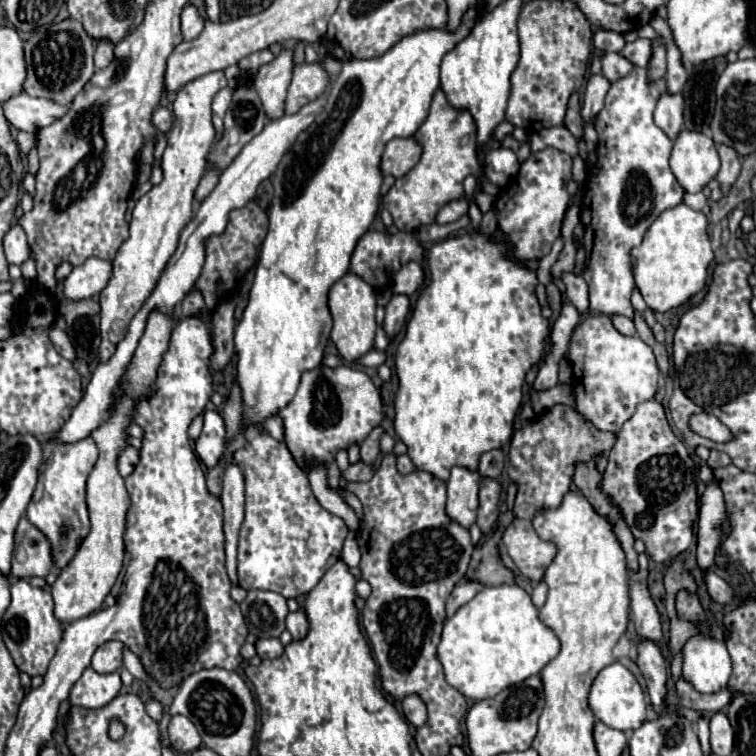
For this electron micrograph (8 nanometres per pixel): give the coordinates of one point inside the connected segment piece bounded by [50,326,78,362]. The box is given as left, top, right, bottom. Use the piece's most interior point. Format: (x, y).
(61, 342)

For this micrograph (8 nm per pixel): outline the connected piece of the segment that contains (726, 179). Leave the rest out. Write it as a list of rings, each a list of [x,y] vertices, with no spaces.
[[[722,144],[718,146],[718,154],[720,154],[722,166],[720,166],[716,180],[720,182],[722,194],[728,194],[728,190],[732,188],[732,184],[736,182],[736,178],[740,174],[740,158],[734,152],[734,148],[722,148]]]

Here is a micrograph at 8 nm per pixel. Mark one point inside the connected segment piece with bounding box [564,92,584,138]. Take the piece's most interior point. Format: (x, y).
(572, 121)

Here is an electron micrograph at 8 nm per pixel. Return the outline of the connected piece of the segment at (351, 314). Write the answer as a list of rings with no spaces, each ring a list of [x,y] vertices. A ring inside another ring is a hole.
[[[348,272],[330,288],[328,304],[330,304],[332,318],[334,318],[330,340],[336,344],[340,356],[348,362],[362,358],[374,346],[374,334],[376,334],[376,320],[374,320],[376,294],[374,290],[362,278]]]

